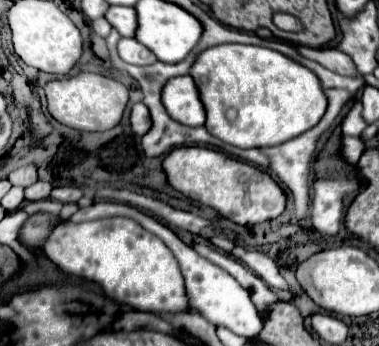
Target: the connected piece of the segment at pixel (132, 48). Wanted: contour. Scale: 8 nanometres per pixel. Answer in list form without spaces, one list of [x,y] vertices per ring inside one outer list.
[[[120,39],[118,53],[126,63],[132,63],[132,65],[152,65],[158,61],[154,53],[142,47],[142,43],[136,39]]]

